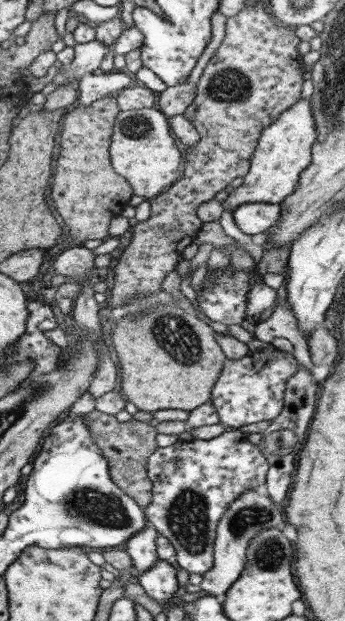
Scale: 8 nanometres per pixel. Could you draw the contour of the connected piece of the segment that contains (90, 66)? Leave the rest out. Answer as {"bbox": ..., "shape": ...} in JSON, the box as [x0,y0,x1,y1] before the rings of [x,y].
{"bbox":[52,39,109,86],"shape":[[[95,39],[85,43],[76,43],[73,46],[73,60],[68,66],[60,68],[52,82],[56,86],[60,86],[64,83],[74,82],[84,75],[96,73],[107,50],[109,48],[106,45]]]}

